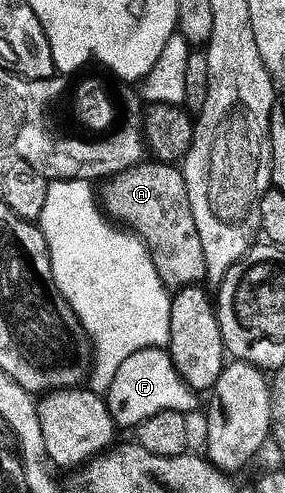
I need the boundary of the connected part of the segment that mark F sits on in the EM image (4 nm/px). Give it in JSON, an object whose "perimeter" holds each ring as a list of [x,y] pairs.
{"perimeter":[[[149,348],[140,350],[140,354],[132,354],[132,358],[128,358],[124,366],[120,366],[120,371],[116,373],[116,382],[112,382],[104,399],[119,429],[137,429],[139,424],[161,412],[190,413],[197,412],[200,408],[199,393],[193,392],[184,382],[184,378],[180,378],[166,348]]]}

